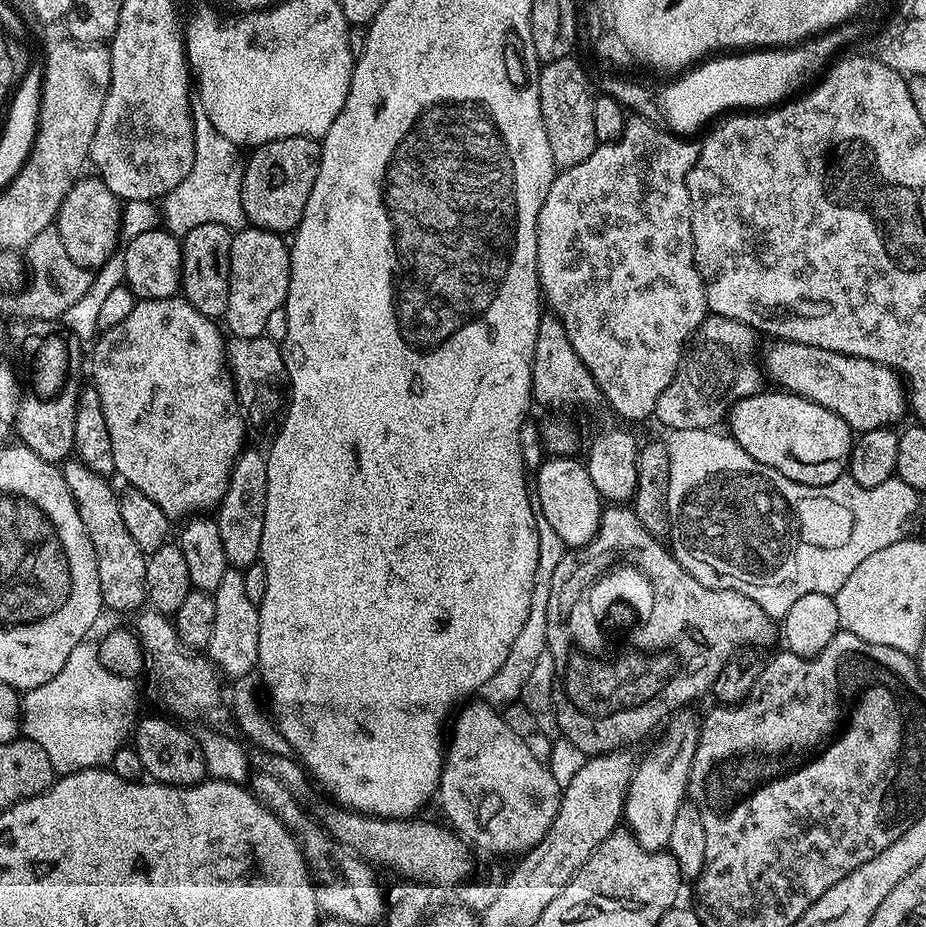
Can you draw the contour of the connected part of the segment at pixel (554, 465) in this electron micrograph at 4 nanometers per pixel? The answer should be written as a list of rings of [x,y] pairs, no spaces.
[[[552,456],[534,472],[534,500],[538,505],[539,515],[554,526],[558,538],[569,548],[582,548],[590,543],[600,529],[602,501],[594,482],[590,482],[588,465],[583,459],[572,456]]]

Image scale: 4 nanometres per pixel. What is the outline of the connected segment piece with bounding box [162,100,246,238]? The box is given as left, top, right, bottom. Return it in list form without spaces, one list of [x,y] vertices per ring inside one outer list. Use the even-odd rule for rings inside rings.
[[[198,100],[192,103],[192,125],[195,138],[194,166],[191,167],[190,174],[163,197],[163,223],[167,231],[180,238],[195,226],[205,225],[206,222],[238,230],[246,222],[241,202],[245,166],[243,155],[240,156],[241,151],[236,144],[215,129],[206,108]]]

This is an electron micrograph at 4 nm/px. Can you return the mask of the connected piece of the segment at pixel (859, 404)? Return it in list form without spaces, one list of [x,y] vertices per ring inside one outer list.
[[[780,340],[772,342],[764,360],[762,356],[762,372],[783,391],[838,414],[856,434],[895,425],[895,420],[906,412],[906,388],[901,377],[885,364],[875,364],[857,356]]]

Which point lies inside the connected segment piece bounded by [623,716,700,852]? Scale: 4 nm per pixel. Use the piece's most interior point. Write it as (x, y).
(659, 787)

